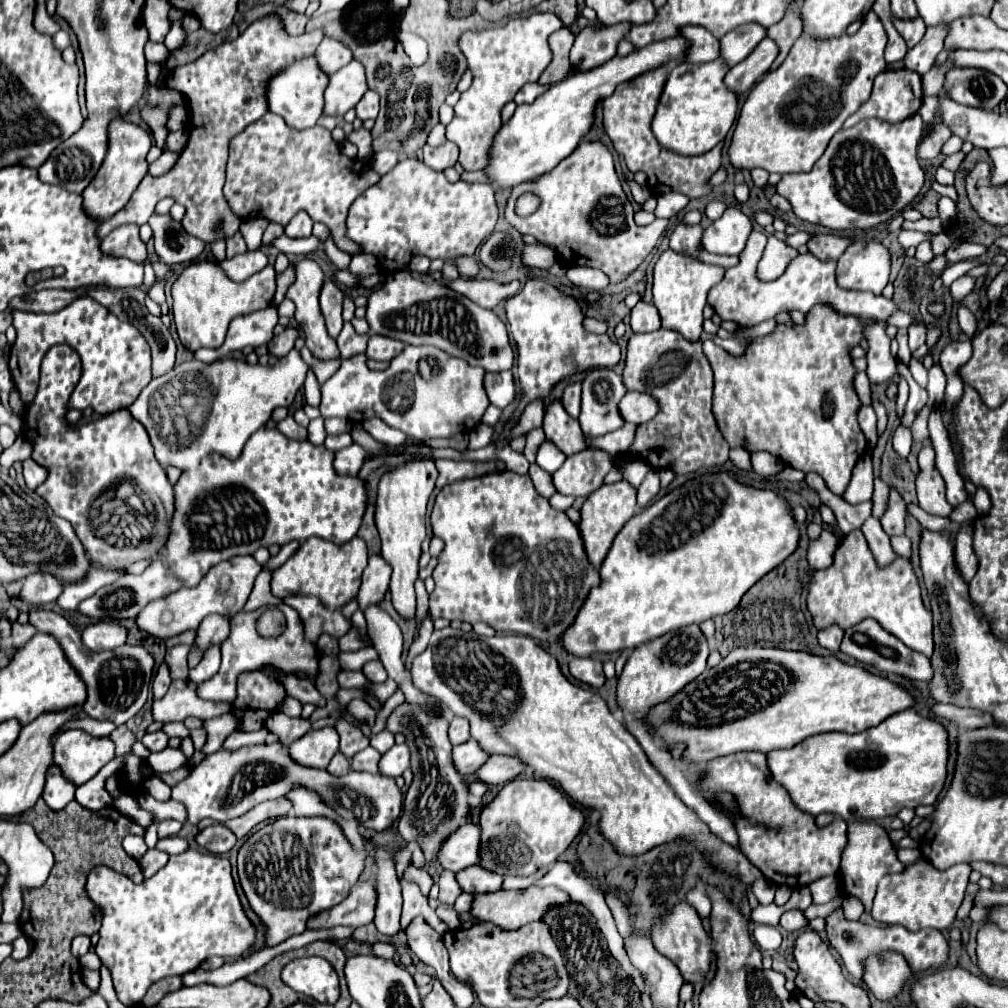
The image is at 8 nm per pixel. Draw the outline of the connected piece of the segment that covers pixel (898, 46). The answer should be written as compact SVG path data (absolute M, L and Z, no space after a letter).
M891 17L883 19L883 25L885 25L885 31L887 31L887 35L889 35L889 43L887 43L887 49L885 49L885 61L887 61L887 63L903 61L903 57L907 55L907 45L905 45L903 37L901 37L899 31L895 29L895 25L891 23Z

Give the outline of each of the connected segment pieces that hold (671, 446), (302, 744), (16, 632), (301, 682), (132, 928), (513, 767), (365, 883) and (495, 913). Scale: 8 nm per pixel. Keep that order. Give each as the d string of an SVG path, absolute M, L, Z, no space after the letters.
M669 329L635 333L627 345L623 383L629 391L653 393L661 405L655 419L639 425L635 443L627 453L629 457L639 457L655 469L671 469L675 475L723 465L729 459L729 445L721 437L711 409L713 371L701 341L691 343Z
M323 727L323 729L311 729L307 735L297 739L289 747L289 755L305 767L325 769L339 747L339 735L335 727Z
M19 621L13 623L13 645L15 647L23 647L33 635L35 635L35 627L31 623L25 623L25 625L21 625Z
M283 675L281 677L285 687L287 687L287 693L291 697L297 697L301 703L311 703L315 707L325 707L327 705L327 699L315 689L313 681L311 679L297 679L293 675Z
M189 849L181 855L171 855L163 869L139 885L113 869L95 867L87 879L87 893L91 901L95 901L95 905L103 911L103 925L99 929L99 943L95 953L103 965L109 967L117 999L125 1007L141 1003L147 989L155 981L195 971L205 959L213 955L241 957L243 951L247 951L255 941L255 927L245 917L239 903L231 863L229 859L213 853Z
M491 755L489 761L477 771L479 781L487 785L505 785L519 777L525 771L525 765L517 757Z
M373 873L361 879L349 893L349 897L339 903L337 907L319 913L317 917L309 919L309 929L327 929L333 925L349 925L349 927L363 927L373 923L375 919L375 879Z
M529 887L523 891L497 891L497 893L475 895L471 915L475 921L491 921L501 929L519 929L527 923L541 921L547 911L569 905L569 903L571 903L569 895L557 887Z

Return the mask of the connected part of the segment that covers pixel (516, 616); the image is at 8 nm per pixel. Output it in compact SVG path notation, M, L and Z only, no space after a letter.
M503 471L503 473L487 473L483 477L473 477L473 479L463 479L463 481L455 481L447 487L441 489L441 493L435 499L435 507L431 513L431 525L433 525L433 533L435 537L441 537L445 541L445 549L439 555L439 565L433 571L433 579L435 579L435 591L429 595L429 611L433 619L445 617L449 621L453 619L461 619L467 623L477 623L483 621L487 625L491 625L497 633L519 633L519 635L529 635L529 637L539 637L539 641L557 641L561 645L561 635L567 631L567 627L575 621L581 605L585 603L589 591L597 585L601 585L601 577L599 571L587 561L587 553L583 551L583 539L579 537L579 527L563 513L557 511L549 505L549 501L545 497L541 497L529 475L517 475L513 471Z

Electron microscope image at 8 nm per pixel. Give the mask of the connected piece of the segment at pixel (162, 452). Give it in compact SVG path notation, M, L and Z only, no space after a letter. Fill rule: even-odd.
M291 349L275 365L249 365L243 359L231 357L203 365L203 361L193 359L153 379L127 411L145 425L161 465L193 469L211 451L223 453L227 459L237 459L245 441L271 419L271 413L277 407L289 407L293 403L305 383L307 369L297 349ZM165 389L169 393L167 397ZM153 405L171 405L175 411L163 413L167 409L161 409L157 413ZM191 405L195 405L195 411Z

